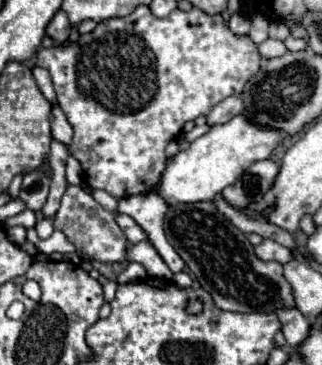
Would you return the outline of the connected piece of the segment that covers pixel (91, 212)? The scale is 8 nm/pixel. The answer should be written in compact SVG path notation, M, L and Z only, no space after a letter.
M68 186L62 200L60 208L54 214L54 228L64 232L66 238L76 246L76 250L84 252L90 260L106 262L106 264L116 264L124 262L128 258L128 240L124 232L120 230L114 212L104 210L88 192L84 192L80 186Z

